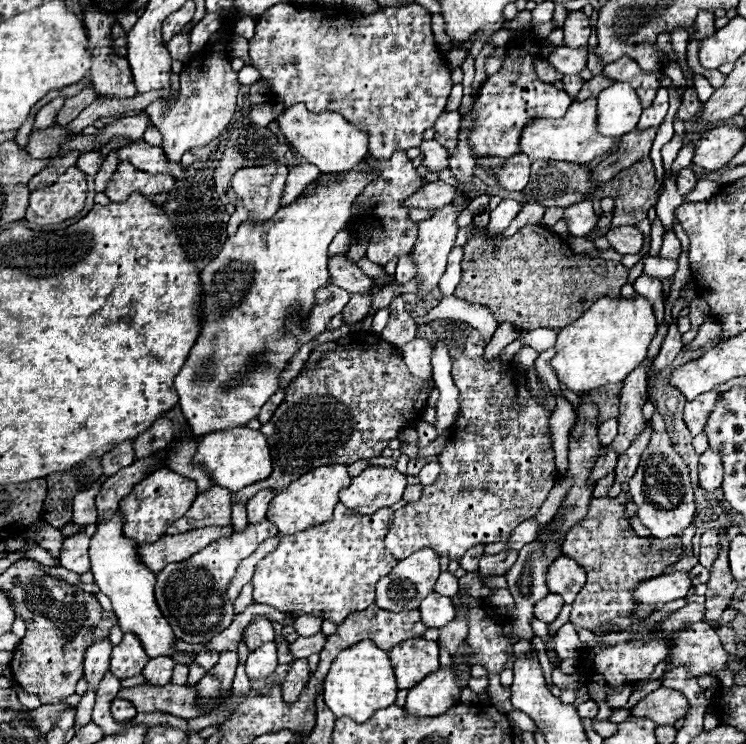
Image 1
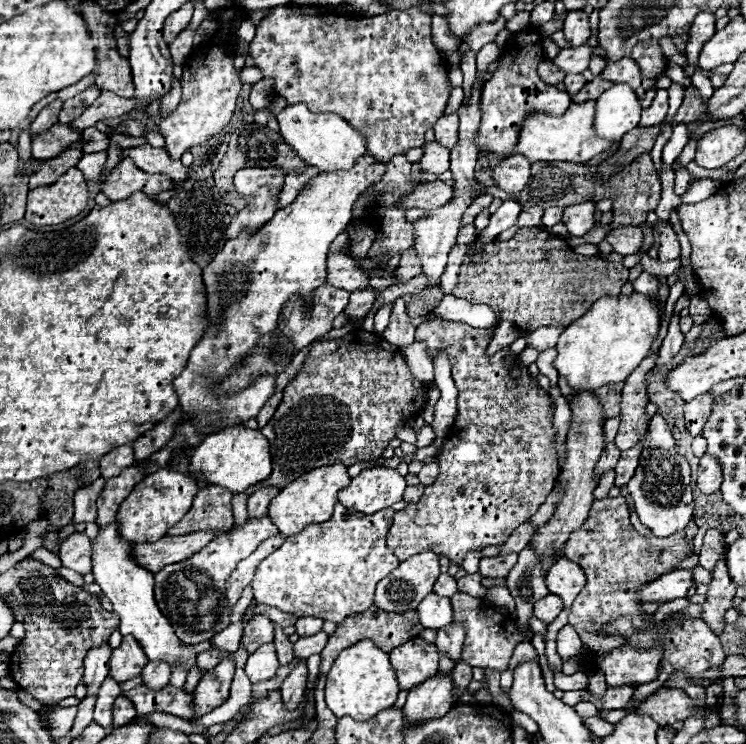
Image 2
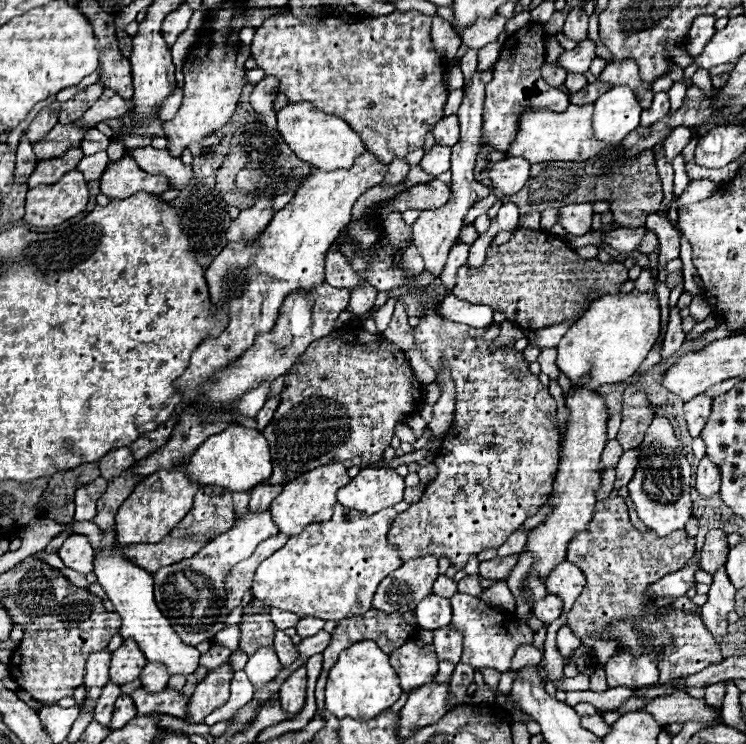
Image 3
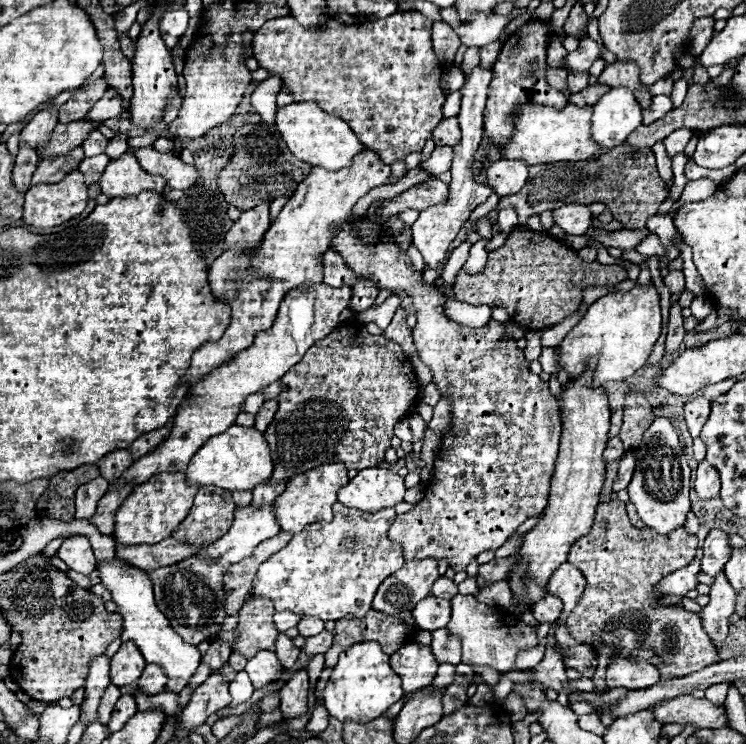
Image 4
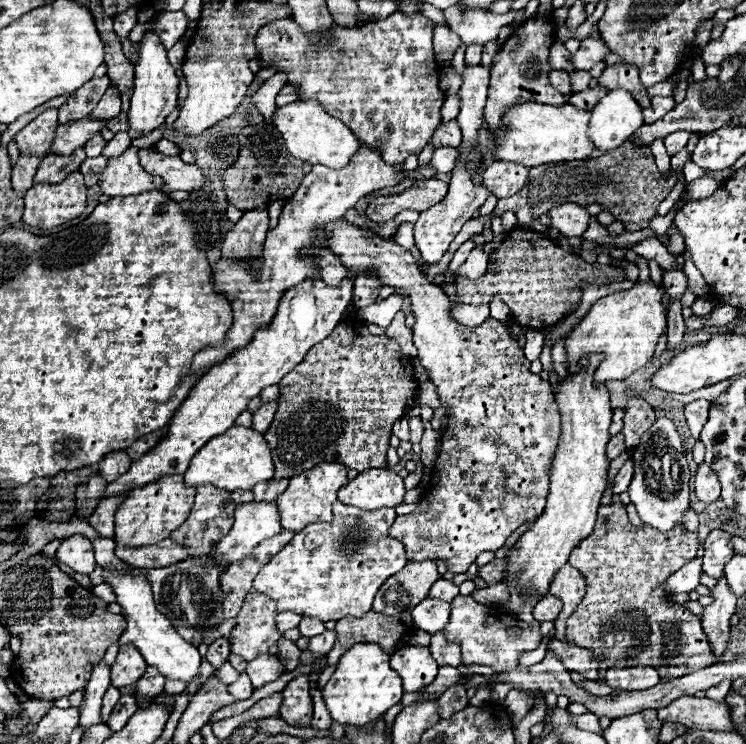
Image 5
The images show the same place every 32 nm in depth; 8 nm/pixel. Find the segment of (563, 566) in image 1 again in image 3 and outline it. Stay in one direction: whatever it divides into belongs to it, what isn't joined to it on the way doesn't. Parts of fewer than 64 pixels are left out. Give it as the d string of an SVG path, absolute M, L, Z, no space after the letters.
M568 560L560 562L560 566L554 568L554 572L548 576L546 580L546 588L548 594L554 594L558 598L564 600L564 612L570 612L576 598L580 596L580 592L586 586L586 578L582 574L582 570L578 570L578 566L570 564Z

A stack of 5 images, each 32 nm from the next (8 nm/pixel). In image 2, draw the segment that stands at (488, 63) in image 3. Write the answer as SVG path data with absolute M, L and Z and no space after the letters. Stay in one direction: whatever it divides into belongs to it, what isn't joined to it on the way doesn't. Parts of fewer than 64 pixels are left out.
M494 42L486 44L486 46L476 54L478 76L484 76L484 72L488 70L488 64L490 64L490 62L494 62L494 60L498 58L498 54L500 54L500 46L498 46L498 44L494 44Z

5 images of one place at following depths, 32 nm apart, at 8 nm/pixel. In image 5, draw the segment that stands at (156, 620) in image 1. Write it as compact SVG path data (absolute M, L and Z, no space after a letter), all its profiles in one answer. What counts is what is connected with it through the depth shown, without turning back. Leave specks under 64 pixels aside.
M106 568L106 582L116 592L116 600L124 608L124 616L126 616L126 622L128 622L128 626L126 626L122 638L118 640L118 644L120 646L128 644L128 642L136 644L136 648L144 656L146 664L158 668L158 672L166 680L184 680L184 682L194 680L200 672L202 656L198 654L194 644L186 642L174 630L174 626L170 626L170 622L164 614L158 614L158 610L154 606L154 600L152 600L152 594L150 594L150 584L146 582L146 578L134 578L130 574L118 574L116 570Z

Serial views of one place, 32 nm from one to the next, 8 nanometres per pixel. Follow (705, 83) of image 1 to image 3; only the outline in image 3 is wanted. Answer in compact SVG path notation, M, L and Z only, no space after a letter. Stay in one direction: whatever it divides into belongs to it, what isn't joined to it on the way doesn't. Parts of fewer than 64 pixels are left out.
M698 68L691 78L694 85L698 86L706 96L712 93L712 82L708 70Z

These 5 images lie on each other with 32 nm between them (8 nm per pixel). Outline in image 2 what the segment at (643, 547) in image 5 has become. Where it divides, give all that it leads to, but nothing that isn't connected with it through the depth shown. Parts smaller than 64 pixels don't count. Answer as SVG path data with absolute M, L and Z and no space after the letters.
M624 496L594 500L590 518L582 530L570 534L564 548L564 556L576 562L588 578L584 590L570 608L568 624L574 626L578 634L592 632L596 636L624 636L628 646L642 650L652 644L666 646L666 654L660 660L660 678L656 680L660 686L678 670L694 676L710 666L720 666L726 658L720 640L702 620L680 618L680 614L674 612L660 622L652 622L652 614L642 612L642 600L638 596L642 586L676 570L684 558L694 554L692 550L694 544L686 540L684 532L672 534L670 538L638 534L628 520L628 504Z

